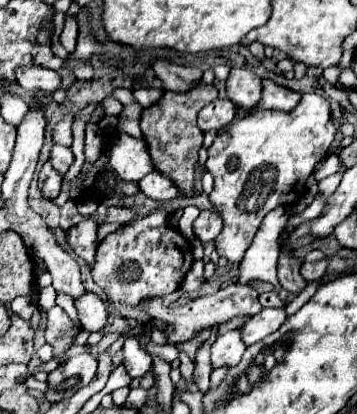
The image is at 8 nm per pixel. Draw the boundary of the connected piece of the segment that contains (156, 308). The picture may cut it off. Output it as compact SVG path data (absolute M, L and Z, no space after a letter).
M232 283L224 289L220 289L214 295L208 297L198 297L194 301L188 301L186 305L178 305L178 295L166 295L166 297L158 297L158 299L142 299L140 307L144 311L148 311L150 317L156 317L160 321L164 321L168 325L166 337L170 339L170 343L180 343L186 341L190 337L194 337L198 331L206 329L206 327L214 327L220 323L230 321L232 317L242 317L242 315L256 315L262 307L258 303L258 291L250 285L250 283Z

